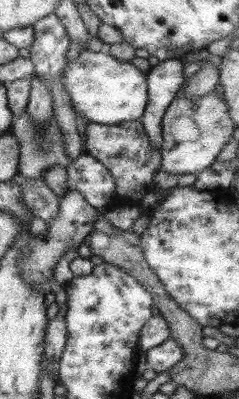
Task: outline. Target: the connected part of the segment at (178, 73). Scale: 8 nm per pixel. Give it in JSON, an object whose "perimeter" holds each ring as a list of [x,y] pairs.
{"perimeter":[[[180,58],[159,61],[149,67],[145,74],[147,102],[139,121],[153,149],[160,150],[162,144],[161,118],[164,110],[175,98],[183,83],[183,64]]]}

